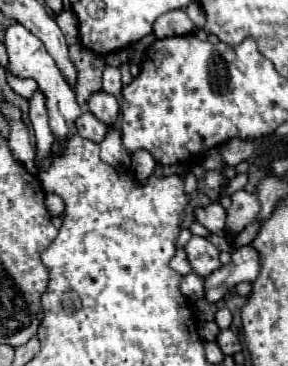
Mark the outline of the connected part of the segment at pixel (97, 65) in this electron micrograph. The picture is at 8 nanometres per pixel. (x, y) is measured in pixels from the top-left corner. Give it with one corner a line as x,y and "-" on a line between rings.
81,44
69,46
69,56
71,56
73,64
79,70
77,86
75,86
77,102
79,102
79,106
85,108
89,96
93,92
99,92
101,90
101,76
103,76
105,60
103,60
103,56
97,56
95,52
89,52

